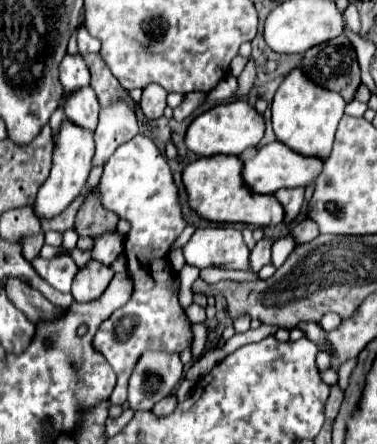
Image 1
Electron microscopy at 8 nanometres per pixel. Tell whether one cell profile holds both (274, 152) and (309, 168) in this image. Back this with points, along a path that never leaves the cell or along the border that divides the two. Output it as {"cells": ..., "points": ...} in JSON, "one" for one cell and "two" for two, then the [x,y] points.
{"cells":"one","points":[[292,164]]}

